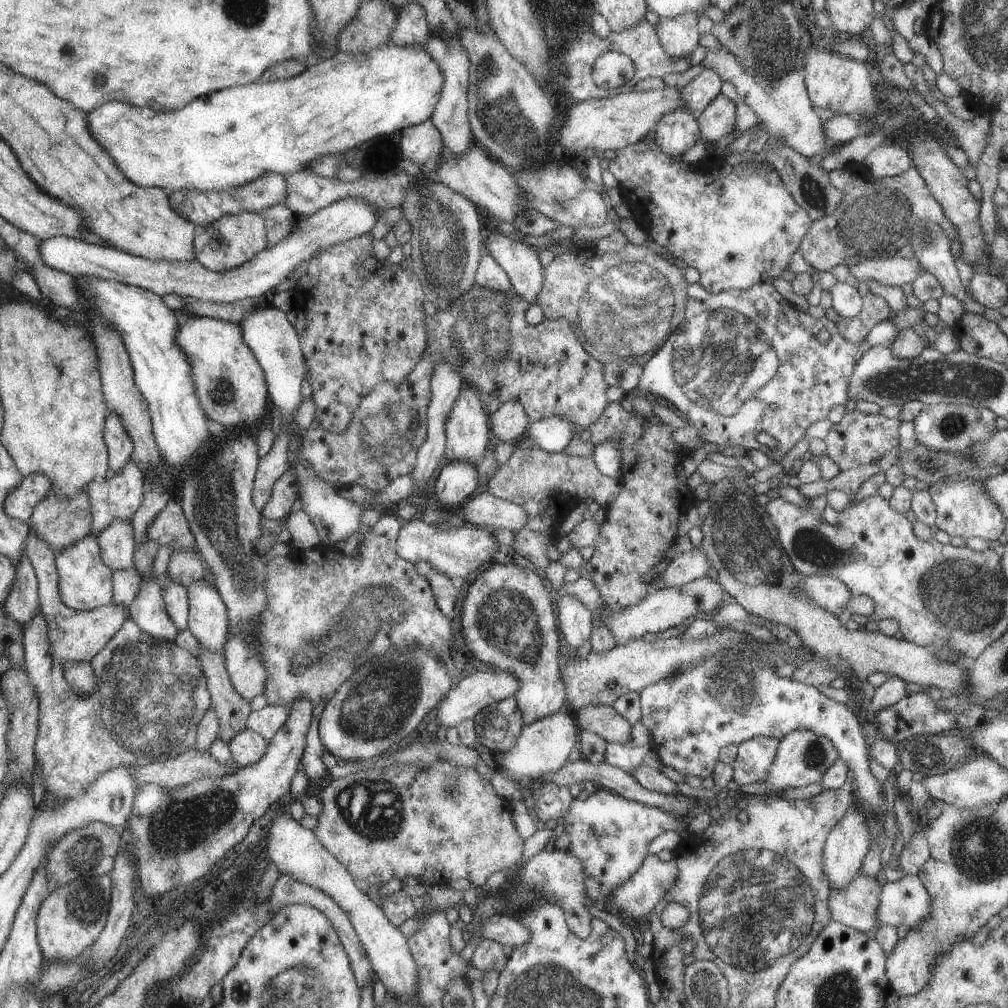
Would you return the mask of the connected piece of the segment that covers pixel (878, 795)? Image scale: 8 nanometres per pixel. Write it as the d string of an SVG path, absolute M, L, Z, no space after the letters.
M727 650L717 652L695 666L683 666L677 674L657 680L653 684L639 690L640 723L651 732L650 747L657 753L662 766L670 766L680 774L693 778L706 778L711 774L713 766L717 766L719 748L729 743L745 742L754 736L765 736L781 739L783 735L794 730L809 730L817 736L827 738L835 746L838 758L845 762L849 770L849 779L854 785L854 802L865 812L879 814L879 808L885 805L881 785L869 772L869 750L865 745L861 725L857 713L844 702L834 701L823 696L817 687L803 686L801 682L789 677L779 677L774 666L765 666L763 660L745 654L743 650Z

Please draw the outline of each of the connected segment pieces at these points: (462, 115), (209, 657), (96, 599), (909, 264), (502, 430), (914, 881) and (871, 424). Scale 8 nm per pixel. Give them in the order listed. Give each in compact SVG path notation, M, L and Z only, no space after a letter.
M434 33L427 38L424 48L439 66L439 72L443 74L442 95L435 104L434 114L431 115L430 121L440 132L442 144L448 150L453 150L455 156L463 154L469 148L469 144L474 144L467 112L468 54L459 37L443 40L443 36L437 36Z
M199 648L197 658L201 660L203 674L207 676L207 690L211 692L211 710L217 714L219 720L216 734L227 743L245 728L251 708L231 684L222 652L209 652Z
M89 534L85 538L81 538L77 544L63 548L61 552L56 553L56 562L63 602L69 608L89 611L113 603L114 571L103 562L97 536Z
M889 257L886 259L870 258L847 267L849 274L858 282L875 280L881 286L911 284L917 276L925 273L925 268L915 258Z
M515 400L501 403L491 414L490 420L494 443L509 440L516 442L530 423L527 414L523 412L523 406Z
M905 875L897 882L887 881L881 890L877 926L904 924L908 929L927 918L930 912L929 894L917 875Z
M857 409L844 411L841 420L832 424L829 433L823 439L825 443L825 454L839 468L839 471L849 470L871 464L885 452L897 447L899 434L897 432L900 421L890 419L881 415L863 414Z

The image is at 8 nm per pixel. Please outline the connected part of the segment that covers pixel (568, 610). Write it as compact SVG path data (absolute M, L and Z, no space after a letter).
M559 596L557 600L557 616L559 632L563 632L563 640L571 651L575 651L591 632L592 612L571 596Z

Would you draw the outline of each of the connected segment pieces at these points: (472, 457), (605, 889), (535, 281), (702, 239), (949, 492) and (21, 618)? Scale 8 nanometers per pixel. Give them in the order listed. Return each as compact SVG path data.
M463 385L444 423L446 444L443 462L463 460L475 465L489 438L487 416L477 400L477 390Z
M599 788L582 801L572 798L560 822L569 836L567 852L582 864L587 898L597 907L603 906L611 892L638 870L645 844L665 830L681 832L686 826L685 821L659 808L649 808Z
M497 227L485 229L485 252L491 255L513 286L515 293L527 304L536 304L535 298L543 286L543 266L537 252L522 242L515 242L499 232Z
M648 135L615 151L607 170L617 180L625 204L639 227L680 264L684 262L685 266L695 268L699 274L698 283L709 294L747 290L753 284L772 284L772 280L781 277L781 272L787 268L789 256L797 250L797 244L802 242L813 222L787 192L771 164L762 164L747 178L733 171L713 178L711 168L708 173L699 172L697 164L684 164L682 158L667 156Z
M985 479L945 480L928 486L927 495L931 497L936 511L933 525L946 532L950 537L959 536L967 539L979 536L983 540L997 540L1003 532L1006 517L989 500L987 492L985 492Z
M27 554L21 556L21 562L17 564L16 569L17 580L4 608L7 608L8 615L13 620L17 620L21 626L25 627L40 608L40 584L35 567Z

